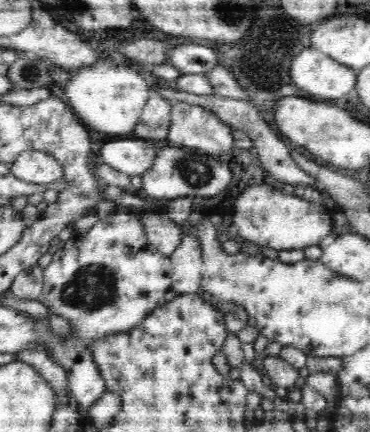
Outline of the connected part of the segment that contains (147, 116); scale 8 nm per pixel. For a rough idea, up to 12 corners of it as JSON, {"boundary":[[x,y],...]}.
{"boundary":[[152,93],[142,108],[133,135],[168,138],[172,106]]}

